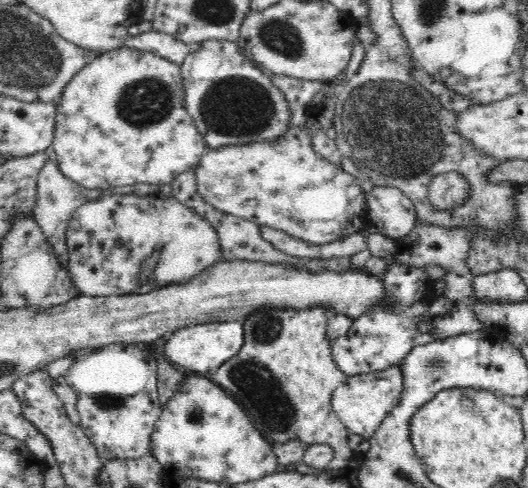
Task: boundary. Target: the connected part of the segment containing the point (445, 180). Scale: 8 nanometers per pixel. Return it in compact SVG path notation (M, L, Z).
M456 172L440 173L432 177L428 185L428 198L432 206L440 210L461 206L468 194L467 179Z

